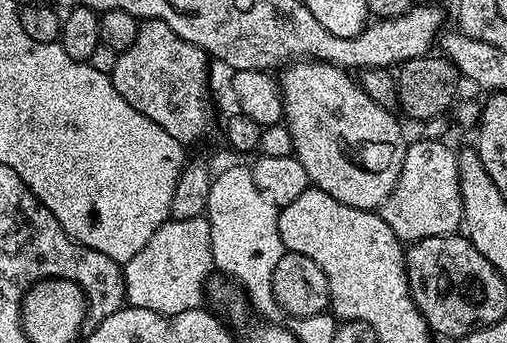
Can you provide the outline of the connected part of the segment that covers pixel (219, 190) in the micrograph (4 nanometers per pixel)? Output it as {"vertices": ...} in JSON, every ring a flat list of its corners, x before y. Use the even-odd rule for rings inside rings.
{"vertices":[[252,166,225,167,213,175,204,218,209,220,211,229,214,268,218,272,222,271,225,274,222,276,228,277,240,288,247,303,261,317,269,317,272,311,278,310,271,289,271,277,275,277,275,265,279,265,279,257,283,257,286,252,279,237,278,210,275,204,267,201,267,197,263,197,263,193,259,193]]}

